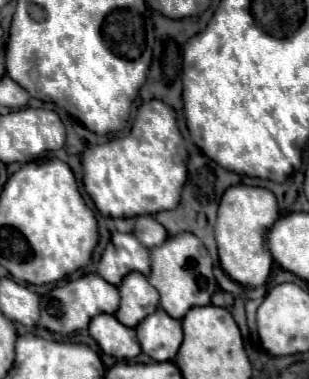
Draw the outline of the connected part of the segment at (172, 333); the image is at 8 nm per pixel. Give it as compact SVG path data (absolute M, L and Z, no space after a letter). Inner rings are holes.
M161 307L151 313L143 323L135 327L135 333L141 337L139 345L143 353L147 353L155 361L169 361L177 355L179 345L183 341L181 321L169 317ZM141 327L141 333L139 333Z

